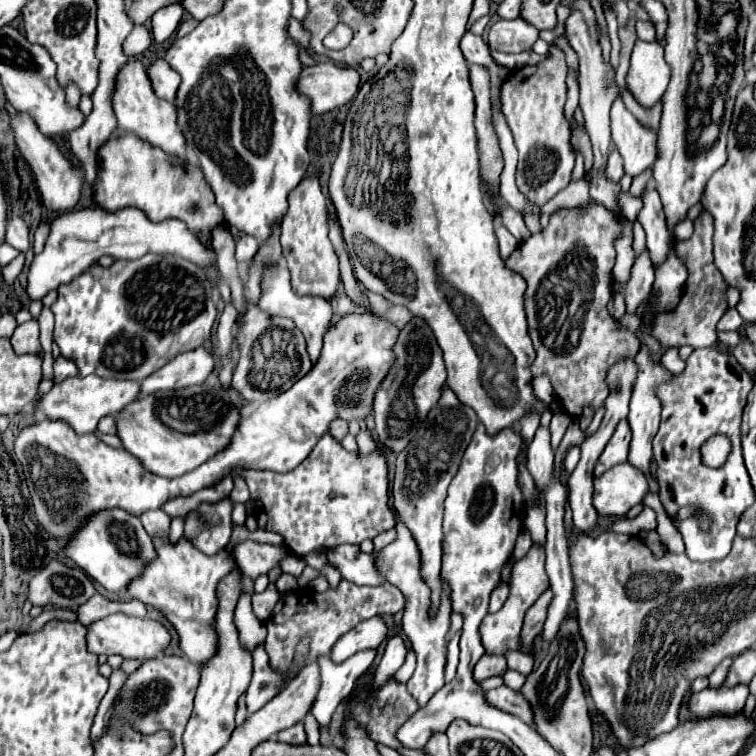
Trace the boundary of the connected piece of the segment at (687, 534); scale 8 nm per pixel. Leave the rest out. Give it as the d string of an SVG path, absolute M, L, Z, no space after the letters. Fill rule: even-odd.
M695 348L685 360L685 370L671 376L671 380L655 388L661 400L661 426L653 438L653 458L657 462L659 500L671 518L673 526L681 532L687 556L697 562L721 560L729 554L735 538L735 526L741 514L755 504L755 490L743 464L739 424L747 404L747 394L753 386L749 372L731 356L713 348ZM715 434L731 440L731 452L721 468L709 468L701 460L701 446ZM699 504L711 514L711 530L701 532L697 520L677 520L679 508Z

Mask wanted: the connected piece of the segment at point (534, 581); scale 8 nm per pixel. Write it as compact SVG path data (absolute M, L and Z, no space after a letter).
M533 546L525 558L517 560L511 570L511 584L509 584L509 598L505 600L503 608L495 614L487 614L479 626L479 636L481 644L485 648L485 654L497 654L503 656L509 650L521 650L521 628L523 628L523 618L525 612L533 606L533 602L549 588L549 578L543 568L543 556L545 552L537 546Z

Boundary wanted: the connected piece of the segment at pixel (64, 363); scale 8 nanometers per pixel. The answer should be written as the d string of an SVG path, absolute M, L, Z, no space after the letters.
M61 355L55 360L53 368L55 382L60 382L61 380L76 376L79 373L73 360L63 358Z

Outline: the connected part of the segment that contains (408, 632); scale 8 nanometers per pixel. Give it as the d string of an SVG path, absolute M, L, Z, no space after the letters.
M401 520L395 524L395 530L397 530L397 538L385 550L381 550L379 556L387 556L387 564L391 564L387 572L387 582L397 586L405 594L403 632L409 638L413 652L417 654L417 668L411 680L406 683L407 692L419 702L419 706L425 706L431 700L431 696L445 684L443 670L447 662L447 634L451 626L451 588L441 578L441 602L433 618L429 614L431 612L431 588L427 588L427 582L421 576L421 554L419 554L417 542Z

